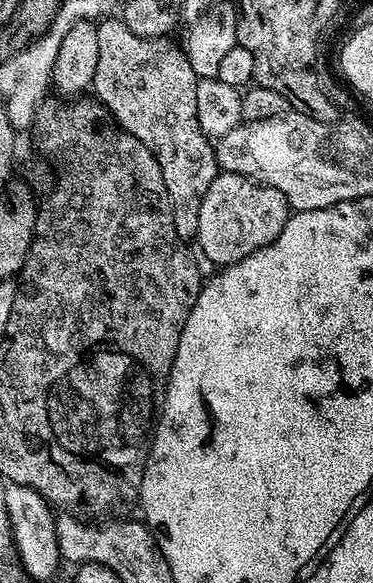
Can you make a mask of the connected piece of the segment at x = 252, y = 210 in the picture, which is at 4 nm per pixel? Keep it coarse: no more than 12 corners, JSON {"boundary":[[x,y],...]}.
{"boundary":[[220,172],[198,210],[199,255],[236,264],[282,234],[288,199]]}

